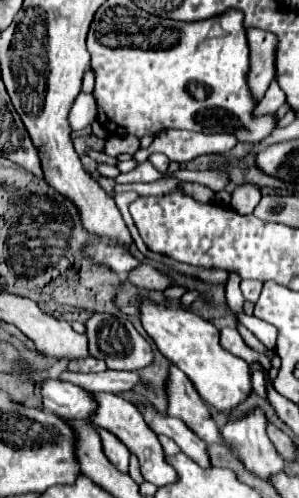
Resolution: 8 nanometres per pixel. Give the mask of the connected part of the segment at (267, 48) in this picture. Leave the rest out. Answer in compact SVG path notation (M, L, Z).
M249 27L247 41L251 49L251 69L249 69L249 87L257 101L261 101L269 83L275 77L275 51L277 37L269 31Z

